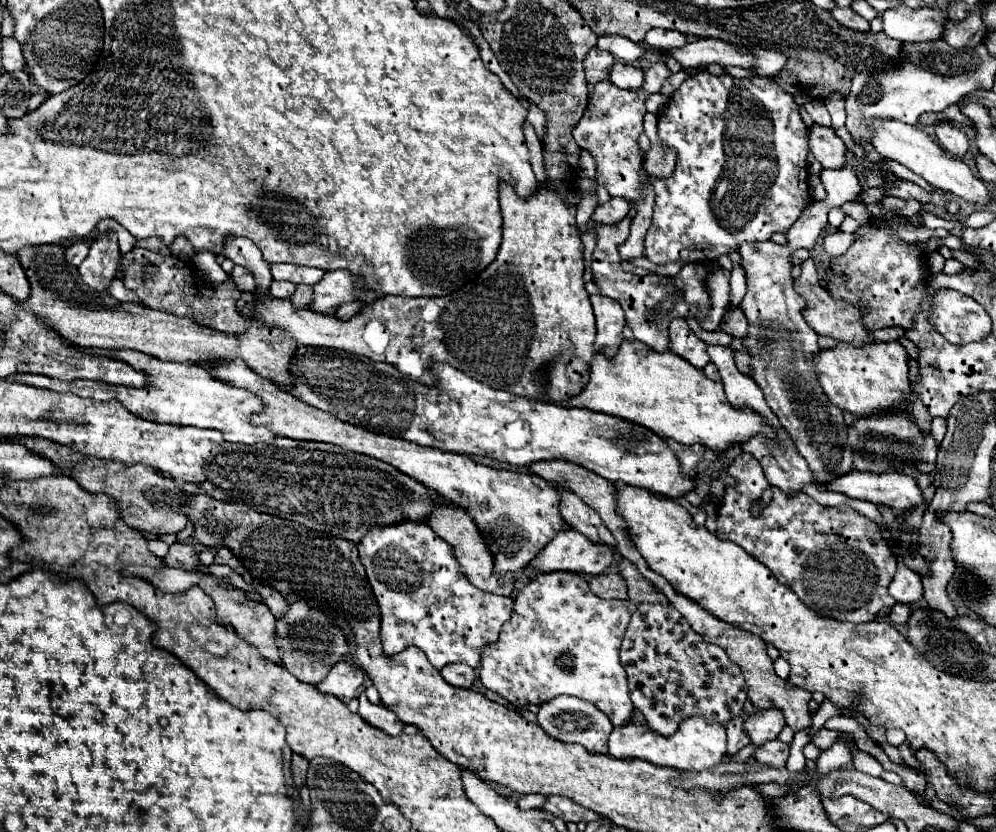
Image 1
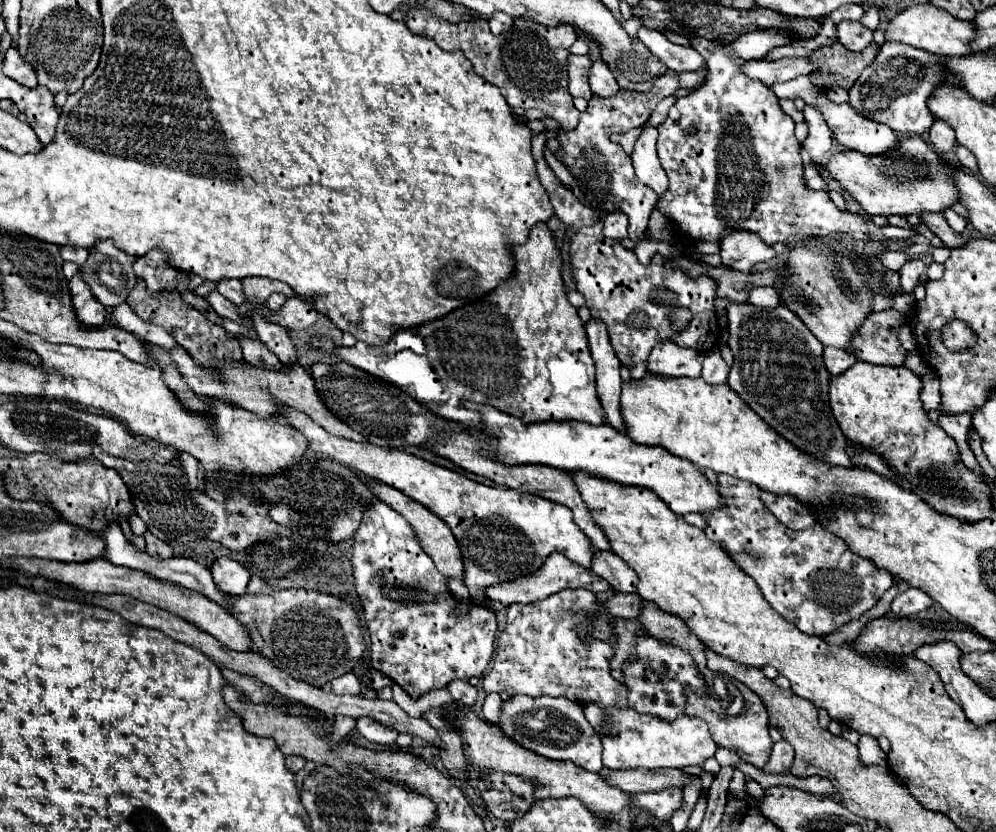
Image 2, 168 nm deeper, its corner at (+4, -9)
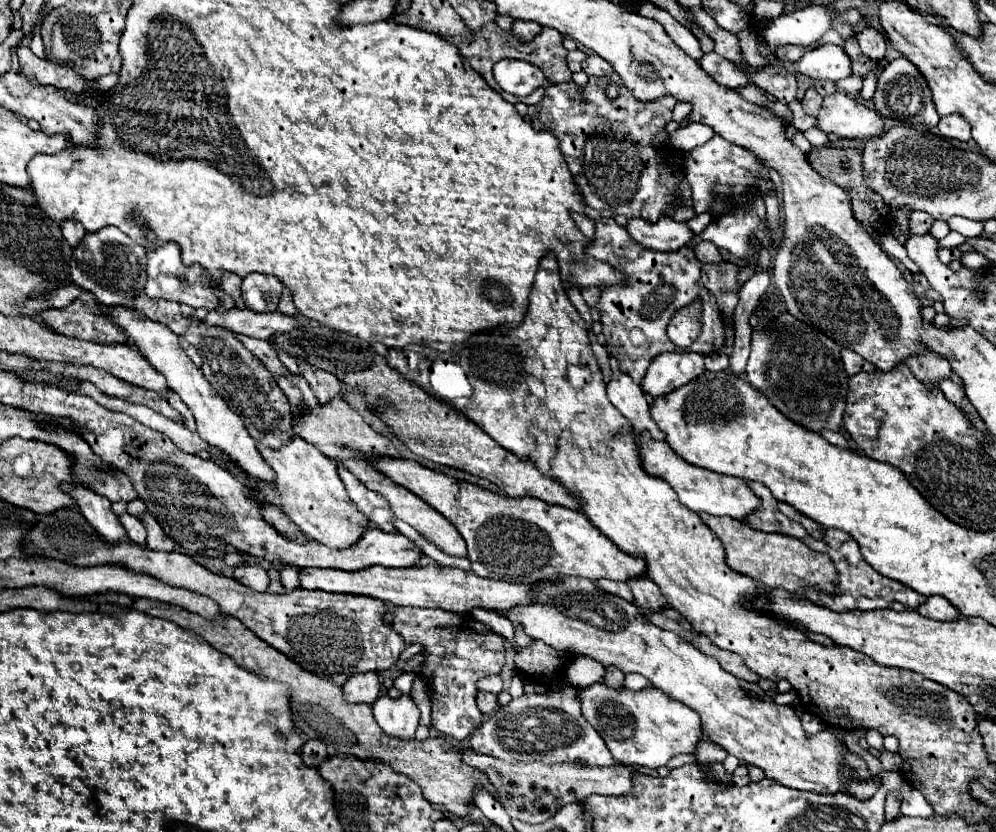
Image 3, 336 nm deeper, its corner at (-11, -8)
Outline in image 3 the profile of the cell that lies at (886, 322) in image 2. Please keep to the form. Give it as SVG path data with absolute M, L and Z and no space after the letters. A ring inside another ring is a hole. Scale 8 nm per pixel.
M925 352L923 356L915 356L911 360L905 360L905 364L911 368L915 378L919 382L925 382L929 388L937 386L945 378L951 378L951 368L949 368L947 360L943 360L935 354L931 356L929 352Z

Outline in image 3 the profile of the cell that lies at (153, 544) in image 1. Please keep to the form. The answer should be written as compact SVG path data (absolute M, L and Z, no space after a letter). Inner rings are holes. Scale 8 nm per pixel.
M121 514L121 516L119 516L119 522L123 524L127 536L129 536L133 542L145 544L145 528L141 528L139 518L135 518L135 516L131 516L131 514Z

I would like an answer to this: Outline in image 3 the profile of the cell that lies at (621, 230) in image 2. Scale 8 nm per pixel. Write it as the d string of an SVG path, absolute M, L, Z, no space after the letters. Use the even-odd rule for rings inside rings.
M668 216L662 217L655 224L645 222L642 218L631 218L627 224L627 232L641 246L661 252L679 250L681 246L689 244L691 238L695 238L695 232L691 232L687 224L675 222Z

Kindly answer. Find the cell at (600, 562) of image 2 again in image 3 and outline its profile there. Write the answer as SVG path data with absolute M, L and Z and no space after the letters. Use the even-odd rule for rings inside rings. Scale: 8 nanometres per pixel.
M637 578L637 580L629 580L627 582L629 588L635 594L635 602L637 606L641 606L647 612L659 612L663 608L667 608L667 600L663 598L663 594L659 592L659 588L655 586L653 580L649 578Z

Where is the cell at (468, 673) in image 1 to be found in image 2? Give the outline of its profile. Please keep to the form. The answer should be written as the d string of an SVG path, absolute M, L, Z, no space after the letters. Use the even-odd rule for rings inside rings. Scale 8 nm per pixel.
M452 681L452 683L448 683L446 689L450 691L450 697L452 697L458 705L472 707L472 705L476 703L478 691L476 691L476 687L470 685L468 681Z

